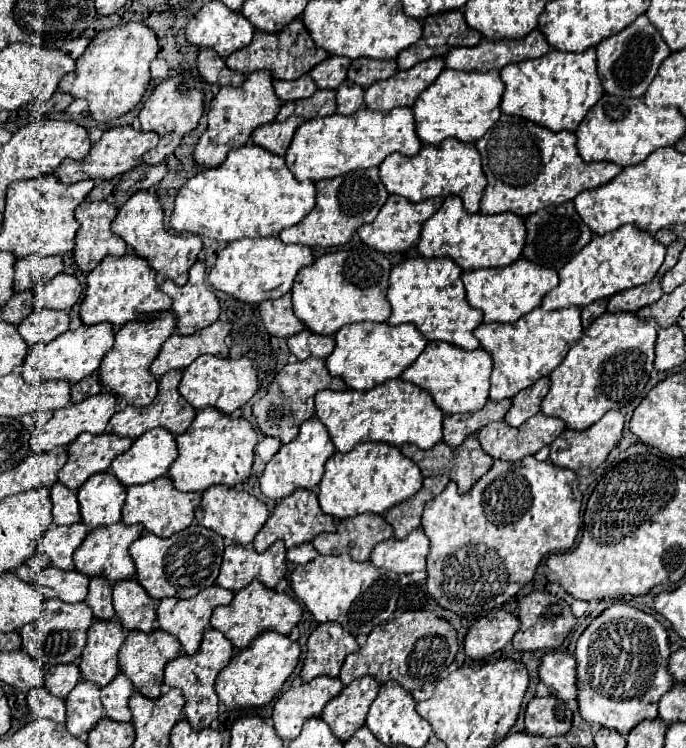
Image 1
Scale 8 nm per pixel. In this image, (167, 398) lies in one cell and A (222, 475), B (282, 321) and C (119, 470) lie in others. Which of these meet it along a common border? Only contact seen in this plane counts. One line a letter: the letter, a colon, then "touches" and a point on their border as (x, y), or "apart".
A: touches (190, 424)
B: apart
C: touches (154, 428)

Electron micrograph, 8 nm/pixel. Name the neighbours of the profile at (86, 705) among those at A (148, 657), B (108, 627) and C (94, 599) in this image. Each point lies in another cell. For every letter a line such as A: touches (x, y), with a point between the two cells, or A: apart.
A: apart
B: touches (91, 682)
C: apart

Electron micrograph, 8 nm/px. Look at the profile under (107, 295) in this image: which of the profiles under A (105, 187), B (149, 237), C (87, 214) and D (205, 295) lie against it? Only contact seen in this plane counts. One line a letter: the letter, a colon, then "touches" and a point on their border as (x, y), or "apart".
A: apart
B: touches (148, 263)
C: touches (104, 258)
D: touches (166, 294)

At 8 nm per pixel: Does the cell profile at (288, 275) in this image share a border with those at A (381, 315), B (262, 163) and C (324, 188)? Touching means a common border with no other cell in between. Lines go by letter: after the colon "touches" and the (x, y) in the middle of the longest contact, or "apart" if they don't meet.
A: touches (298, 272)
B: touches (253, 237)
C: touches (292, 243)

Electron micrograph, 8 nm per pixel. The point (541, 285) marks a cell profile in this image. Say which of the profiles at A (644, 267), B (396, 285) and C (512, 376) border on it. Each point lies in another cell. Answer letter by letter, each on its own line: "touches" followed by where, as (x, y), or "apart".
A: touches (552, 288)
B: touches (468, 301)
C: touches (513, 321)

